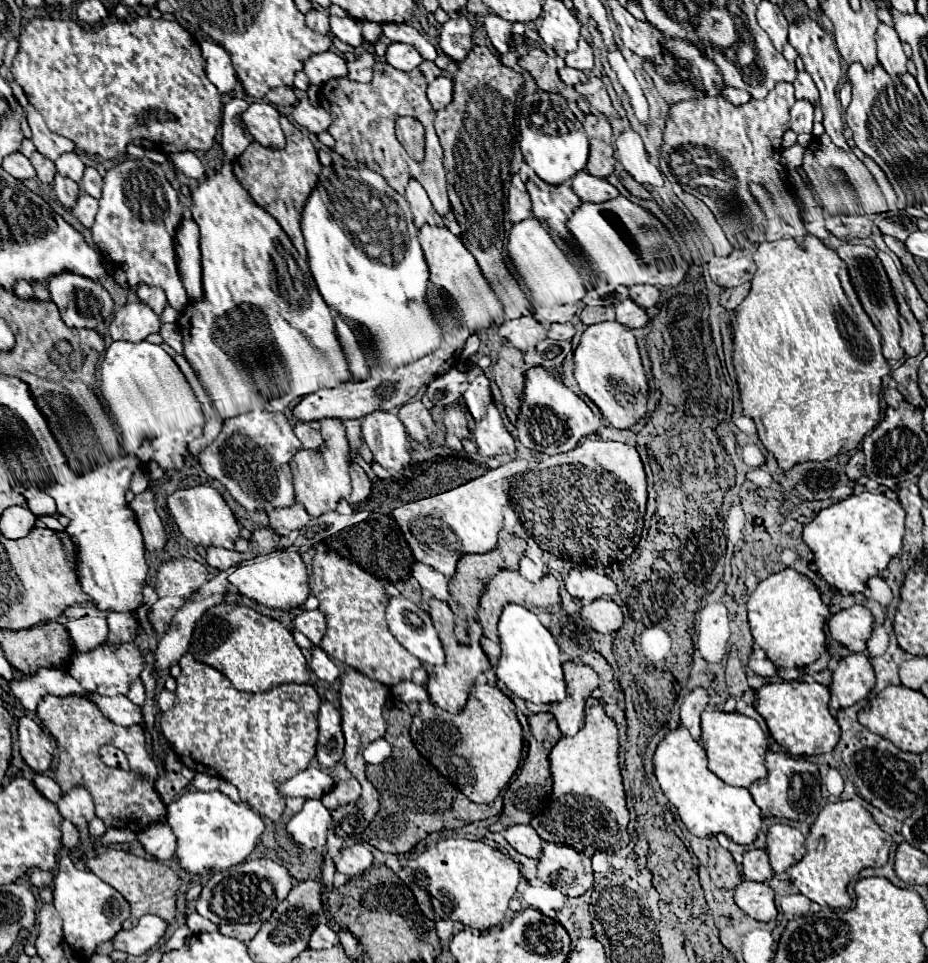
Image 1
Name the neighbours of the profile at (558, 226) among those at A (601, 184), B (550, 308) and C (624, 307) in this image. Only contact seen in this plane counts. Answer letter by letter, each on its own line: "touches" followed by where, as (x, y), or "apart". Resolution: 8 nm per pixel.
A: touches (575, 192)
B: touches (537, 219)
C: apart

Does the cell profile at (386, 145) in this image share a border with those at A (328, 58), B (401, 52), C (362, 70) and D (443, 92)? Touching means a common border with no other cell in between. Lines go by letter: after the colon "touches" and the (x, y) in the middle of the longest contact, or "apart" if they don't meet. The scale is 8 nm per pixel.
A: touches (332, 79)
B: touches (401, 69)
C: touches (360, 81)
D: touches (426, 93)

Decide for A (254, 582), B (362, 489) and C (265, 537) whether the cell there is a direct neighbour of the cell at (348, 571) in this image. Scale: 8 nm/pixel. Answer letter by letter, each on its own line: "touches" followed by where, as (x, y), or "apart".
A: touches (309, 582)
B: apart
C: apart

